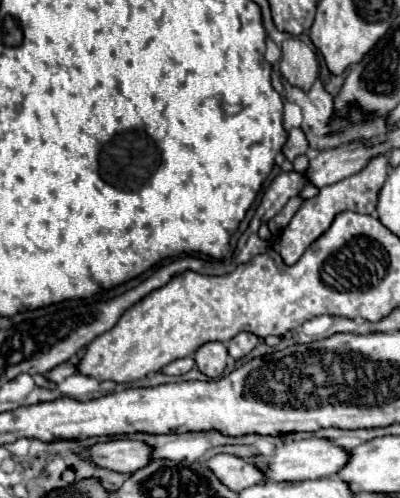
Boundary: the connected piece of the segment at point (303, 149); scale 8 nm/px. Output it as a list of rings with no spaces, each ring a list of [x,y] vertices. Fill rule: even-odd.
[[[292,128],[292,130],[288,132],[288,142],[284,144],[282,154],[284,154],[288,160],[294,160],[296,156],[306,154],[306,152],[308,152],[306,136],[302,134],[302,130],[300,130],[300,128]]]

